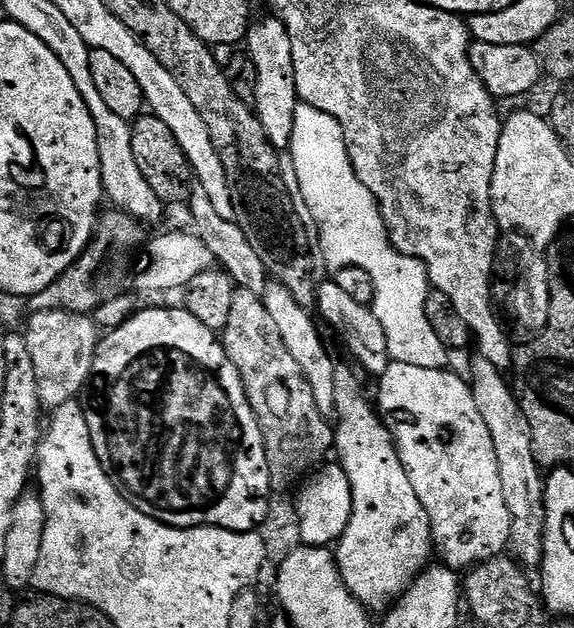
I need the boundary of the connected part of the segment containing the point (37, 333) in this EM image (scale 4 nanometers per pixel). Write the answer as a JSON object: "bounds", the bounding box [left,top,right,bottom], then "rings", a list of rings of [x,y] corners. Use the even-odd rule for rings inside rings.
{"bounds":[24,307,100,411],"rings":[[[55,307],[34,313],[31,318],[24,328],[24,336],[28,355],[32,355],[32,371],[36,371],[38,404],[43,410],[53,411],[75,400],[85,390],[98,350],[100,332],[94,326],[93,316],[69,313],[67,309]]]}

